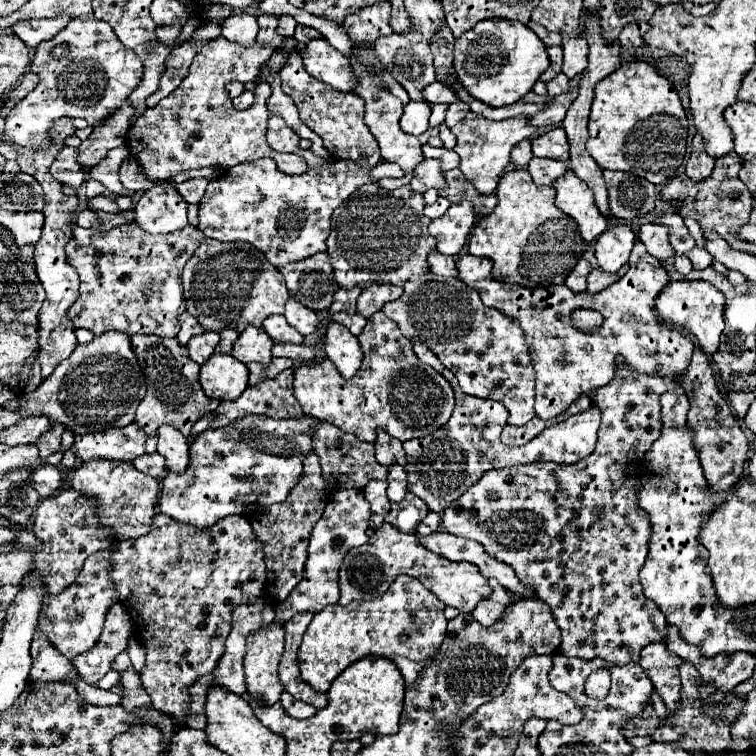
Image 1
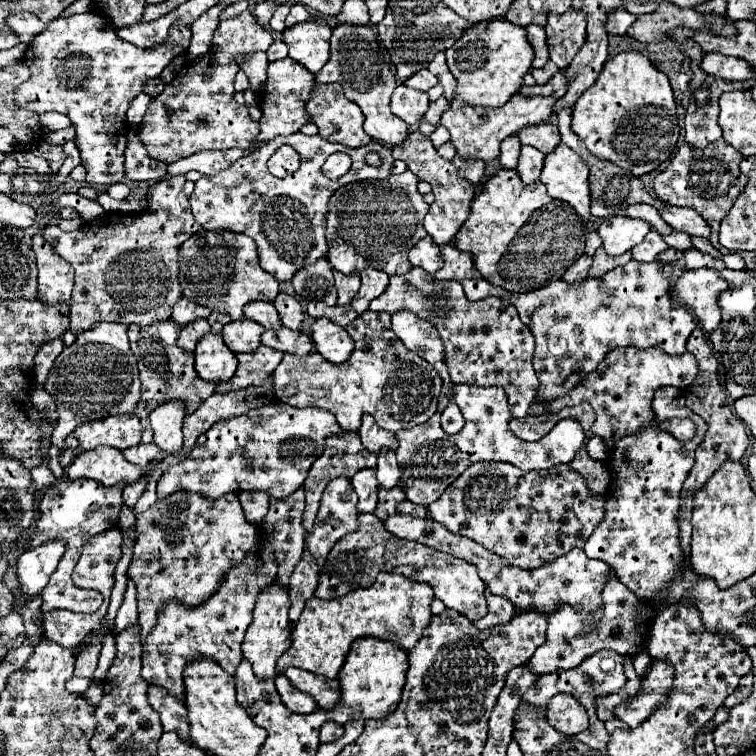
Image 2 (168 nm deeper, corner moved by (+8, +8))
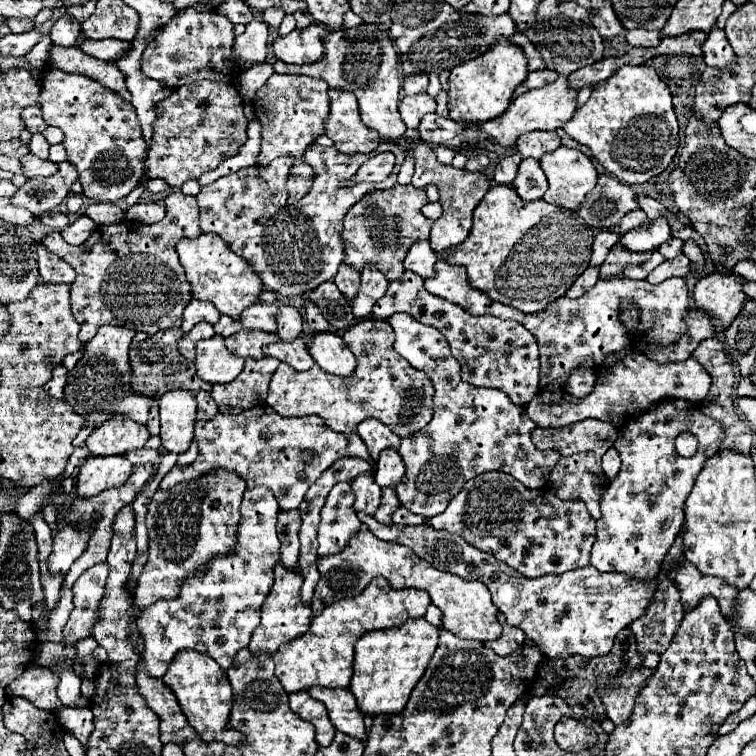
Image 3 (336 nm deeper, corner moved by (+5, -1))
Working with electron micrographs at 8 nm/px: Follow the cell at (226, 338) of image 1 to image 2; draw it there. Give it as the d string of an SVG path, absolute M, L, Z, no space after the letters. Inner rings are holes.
M212 312L212 314L208 316L208 320L210 320L210 324L212 324L212 332L222 332L224 324L230 322L230 316L224 314L224 312Z

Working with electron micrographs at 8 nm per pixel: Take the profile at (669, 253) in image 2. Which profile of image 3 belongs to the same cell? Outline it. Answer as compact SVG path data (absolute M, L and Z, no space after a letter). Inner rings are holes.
M679 255L675 259L667 259L659 267L655 267L649 273L647 281L657 285L657 283L661 283L661 281L665 281L669 277L685 277L687 273L689 273L689 259L685 255Z

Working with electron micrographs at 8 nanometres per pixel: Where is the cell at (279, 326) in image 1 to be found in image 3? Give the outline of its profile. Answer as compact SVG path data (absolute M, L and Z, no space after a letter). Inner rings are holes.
M255 303L241 313L241 325L245 329L261 329L261 331L277 333L275 315L277 315L277 305Z

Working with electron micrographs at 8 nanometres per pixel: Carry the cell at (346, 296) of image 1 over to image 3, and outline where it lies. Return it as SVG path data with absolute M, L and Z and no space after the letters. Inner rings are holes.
M341 263L341 265L339 265L339 273L335 275L333 281L335 281L335 285L339 287L339 291L341 291L349 301L353 301L357 289L359 289L359 273L357 273L355 269L351 269L349 265Z

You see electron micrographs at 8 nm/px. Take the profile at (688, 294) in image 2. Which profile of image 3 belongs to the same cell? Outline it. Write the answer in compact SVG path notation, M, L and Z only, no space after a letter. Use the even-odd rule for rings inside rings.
M711 273L697 281L693 289L695 305L705 311L713 323L727 329L731 321L739 315L745 293L741 291L741 279L737 275Z

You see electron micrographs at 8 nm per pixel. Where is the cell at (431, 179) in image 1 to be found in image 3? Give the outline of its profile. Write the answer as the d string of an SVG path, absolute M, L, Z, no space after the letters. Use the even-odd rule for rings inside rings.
M413 141L411 149L407 149L407 155L415 159L415 173L411 177L411 185L415 185L415 187L435 185L439 189L439 203L443 205L443 215L433 223L429 241L431 241L431 249L435 253L447 251L447 249L459 245L469 235L473 209L479 205L479 201L483 199L483 195L487 193L487 189L493 183L483 173L469 173L465 169L455 169L453 165L439 163L433 149L423 141Z

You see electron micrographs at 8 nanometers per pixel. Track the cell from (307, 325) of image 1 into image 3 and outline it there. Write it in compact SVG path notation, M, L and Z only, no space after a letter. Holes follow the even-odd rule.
M281 305L279 307L279 313L277 313L277 335L283 339L283 341L293 341L299 333L301 333L301 327L303 327L303 317L301 313L291 307L291 305Z

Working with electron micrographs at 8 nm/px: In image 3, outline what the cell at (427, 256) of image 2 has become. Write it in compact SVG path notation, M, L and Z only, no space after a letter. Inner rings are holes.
M417 241L415 245L411 245L405 257L405 269L427 279L435 275L435 261L437 253L429 247L429 241Z

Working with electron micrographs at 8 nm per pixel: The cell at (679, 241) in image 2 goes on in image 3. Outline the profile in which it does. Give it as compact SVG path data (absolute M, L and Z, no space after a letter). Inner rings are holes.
M671 237L671 239L667 239L667 241L659 247L659 251L663 253L665 259L673 259L673 257L677 257L677 255L683 253L683 241Z

